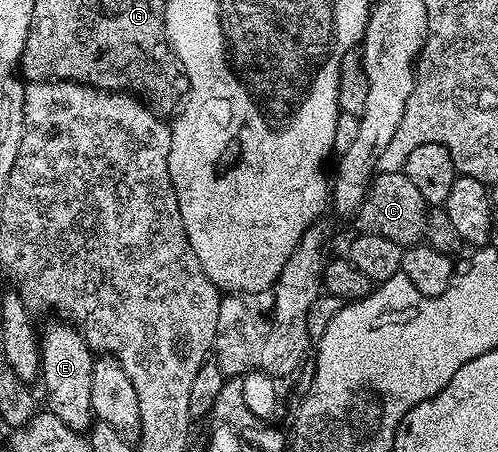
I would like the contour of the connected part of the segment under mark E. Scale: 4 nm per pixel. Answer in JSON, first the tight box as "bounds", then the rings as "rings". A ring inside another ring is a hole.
{"bounds":[40,320,95,431],"rings":[[[53,320],[40,335],[41,372],[40,385],[45,385],[45,398],[49,401],[48,413],[59,416],[63,424],[72,430],[88,431],[93,425],[91,404],[91,372],[95,361],[95,351],[78,332],[76,326],[65,320]]]}

